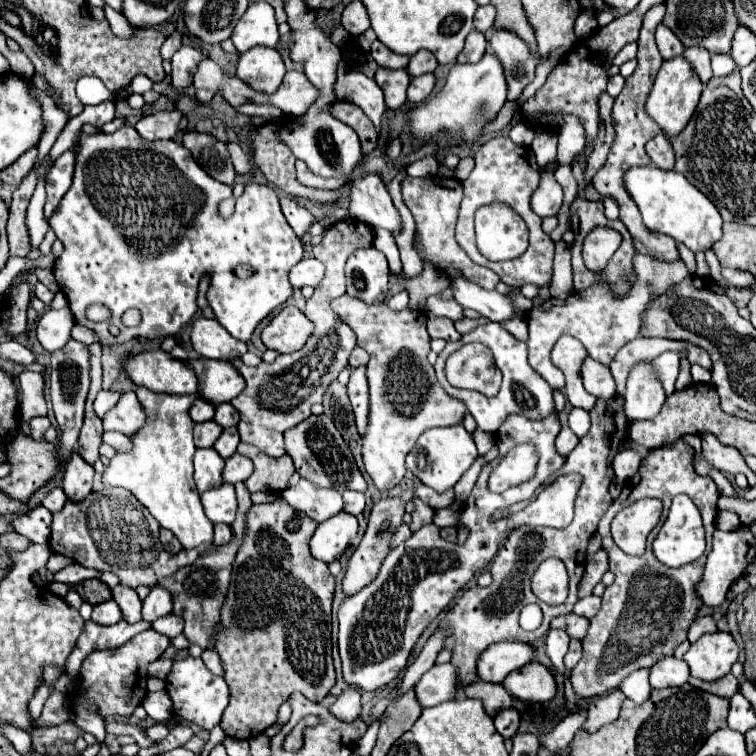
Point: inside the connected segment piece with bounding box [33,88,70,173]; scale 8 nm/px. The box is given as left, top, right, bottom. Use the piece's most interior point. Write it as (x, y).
(55, 119)

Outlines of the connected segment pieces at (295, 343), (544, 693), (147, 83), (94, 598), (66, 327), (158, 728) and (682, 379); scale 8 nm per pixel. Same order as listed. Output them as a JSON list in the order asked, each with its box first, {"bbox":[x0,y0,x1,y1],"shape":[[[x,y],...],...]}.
[{"bbox":[262,306,314,354],"shape":[[[284,306],[262,330],[262,342],[280,354],[296,352],[306,344],[312,330],[314,324],[296,306]]]},{"bbox":[502,662,556,704],"shape":[[[536,662],[510,672],[502,686],[510,696],[524,704],[544,704],[556,696],[556,682],[552,672]]]},{"bbox":[130,76,152,94],"shape":[[[136,76],[136,78],[132,80],[130,88],[132,88],[134,94],[144,94],[144,92],[152,90],[152,80],[148,80],[146,76]]]},{"bbox":[72,580,112,604],"shape":[[[82,580],[78,584],[72,586],[72,590],[76,590],[80,594],[80,598],[88,604],[100,604],[100,602],[106,602],[112,598],[110,594],[110,588],[102,582],[102,580]]]},{"bbox":[36,308,74,352],"shape":[[[68,308],[62,310],[48,310],[40,316],[36,324],[36,336],[44,350],[56,352],[64,348],[64,344],[70,340],[70,330],[74,326],[74,316]]]},{"bbox":[146,724,168,742],"shape":[[[154,724],[154,726],[150,726],[150,728],[146,728],[146,734],[148,734],[148,738],[152,740],[152,742],[160,742],[160,740],[164,740],[166,736],[168,736],[168,728],[166,728],[166,724]]]},{"bbox":[676,358,692,390],"shape":[[[686,358],[680,360],[680,374],[678,374],[678,380],[676,380],[676,390],[684,390],[692,384],[692,378],[690,378],[690,362]]]}]

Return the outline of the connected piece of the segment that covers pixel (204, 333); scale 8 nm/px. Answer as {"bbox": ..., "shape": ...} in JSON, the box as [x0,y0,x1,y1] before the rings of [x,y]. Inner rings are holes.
{"bbox":[192,318,246,360],"shape":[[[196,318],[192,324],[192,346],[194,350],[204,356],[204,358],[214,358],[214,360],[234,360],[246,354],[246,342],[236,340],[230,336],[218,320],[210,318]]]}

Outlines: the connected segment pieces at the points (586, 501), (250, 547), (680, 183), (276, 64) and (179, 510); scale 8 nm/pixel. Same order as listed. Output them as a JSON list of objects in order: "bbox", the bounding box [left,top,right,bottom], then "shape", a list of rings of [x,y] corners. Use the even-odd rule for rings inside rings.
[{"bbox":[440,400,614,684],"shape":[[[598,400],[596,408],[590,412],[590,416],[592,416],[590,432],[584,438],[580,438],[578,446],[568,454],[566,464],[560,470],[556,470],[556,474],[550,478],[550,480],[554,480],[556,476],[570,474],[574,470],[578,470],[584,476],[584,482],[582,482],[578,498],[576,498],[576,514],[574,514],[572,524],[564,530],[522,526],[516,532],[512,532],[492,562],[494,582],[488,588],[470,586],[468,590],[464,590],[462,598],[456,602],[456,606],[446,614],[444,622],[440,624],[446,628],[452,628],[450,638],[446,638],[446,648],[454,650],[452,664],[460,672],[460,684],[476,682],[476,678],[478,678],[476,676],[476,660],[490,644],[502,642],[502,640],[534,642],[550,630],[552,618],[556,618],[560,614],[570,614],[572,606],[578,600],[576,590],[578,590],[578,584],[580,584],[580,578],[584,572],[586,546],[588,546],[588,540],[592,538],[592,534],[596,532],[600,518],[604,516],[604,512],[612,504],[612,498],[608,496],[608,486],[614,480],[614,470],[610,464],[610,430],[612,430],[612,426],[608,424],[608,418],[606,418],[606,402]],[[546,558],[560,558],[568,568],[570,592],[568,592],[568,598],[562,606],[542,604],[530,590],[530,576],[538,568],[538,564],[544,562]],[[524,604],[538,604],[544,612],[544,622],[534,632],[520,632],[518,614],[524,608]]]},{"bbox":[216,498,336,740],"shape":[[[276,498],[274,502],[270,504],[256,504],[250,508],[250,512],[246,514],[246,524],[248,524],[248,532],[244,536],[244,544],[240,546],[238,554],[236,554],[236,562],[234,562],[234,570],[232,570],[232,582],[230,582],[230,590],[228,590],[228,600],[222,608],[222,622],[220,622],[220,632],[218,632],[218,638],[216,638],[216,652],[220,654],[220,660],[222,660],[222,668],[224,668],[224,680],[226,684],[230,686],[230,704],[228,708],[224,710],[222,714],[222,720],[220,720],[220,726],[224,730],[226,736],[230,738],[236,738],[236,740],[248,740],[248,738],[254,738],[256,734],[264,732],[268,726],[272,726],[278,718],[278,708],[280,704],[294,692],[300,692],[304,694],[308,700],[312,702],[322,702],[330,688],[334,686],[336,682],[336,676],[334,676],[334,666],[332,666],[332,601],[334,596],[334,590],[336,581],[334,576],[330,573],[328,564],[320,562],[320,560],[314,560],[312,556],[308,554],[290,554],[290,546],[308,546],[308,540],[312,536],[312,532],[316,530],[316,522],[308,516],[304,516],[304,512],[296,512],[288,502],[284,502],[282,498]]]},{"bbox":[624,166,722,252],"shape":[[[632,166],[624,174],[624,188],[640,208],[644,224],[652,232],[672,236],[676,242],[686,244],[692,252],[704,252],[720,240],[722,216],[718,208],[678,172],[656,166]]]},{"bbox":[236,46,286,94],"shape":[[[256,46],[244,54],[240,54],[236,76],[246,82],[256,92],[272,94],[276,88],[280,88],[282,78],[286,74],[282,56],[276,48]]]},{"bbox":[102,386,212,548],"shape":[[[138,386],[136,396],[144,408],[146,424],[134,436],[130,436],[132,448],[128,452],[116,452],[116,456],[110,458],[110,464],[102,474],[102,484],[132,492],[132,496],[136,496],[140,504],[150,510],[162,528],[174,532],[184,548],[196,548],[200,544],[210,546],[212,522],[202,510],[202,502],[196,494],[192,478],[192,456],[196,446],[192,440],[194,422],[188,410],[198,394],[156,394]]]}]

